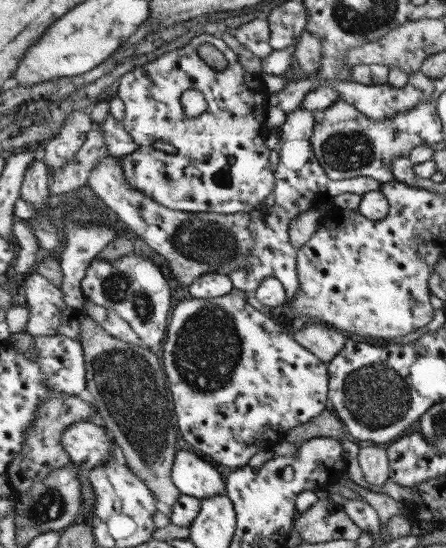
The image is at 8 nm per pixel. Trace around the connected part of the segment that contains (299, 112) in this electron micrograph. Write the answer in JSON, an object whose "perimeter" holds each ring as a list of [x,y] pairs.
{"perimeter":[[[299,106],[297,110],[287,115],[287,120],[282,126],[283,136],[280,138],[278,163],[274,169],[275,190],[265,198],[261,206],[257,206],[250,212],[251,219],[255,223],[255,230],[253,230],[255,246],[245,262],[246,266],[239,266],[236,272],[231,272],[230,278],[235,288],[256,292],[263,281],[272,277],[282,282],[288,301],[295,301],[301,291],[301,284],[297,273],[299,250],[290,241],[292,219],[309,210],[314,201],[327,200],[332,203],[336,193],[353,192],[353,194],[362,195],[365,192],[380,190],[380,183],[365,176],[337,181],[329,178],[313,150],[311,137],[314,132],[314,122],[314,112],[303,106]]]}

